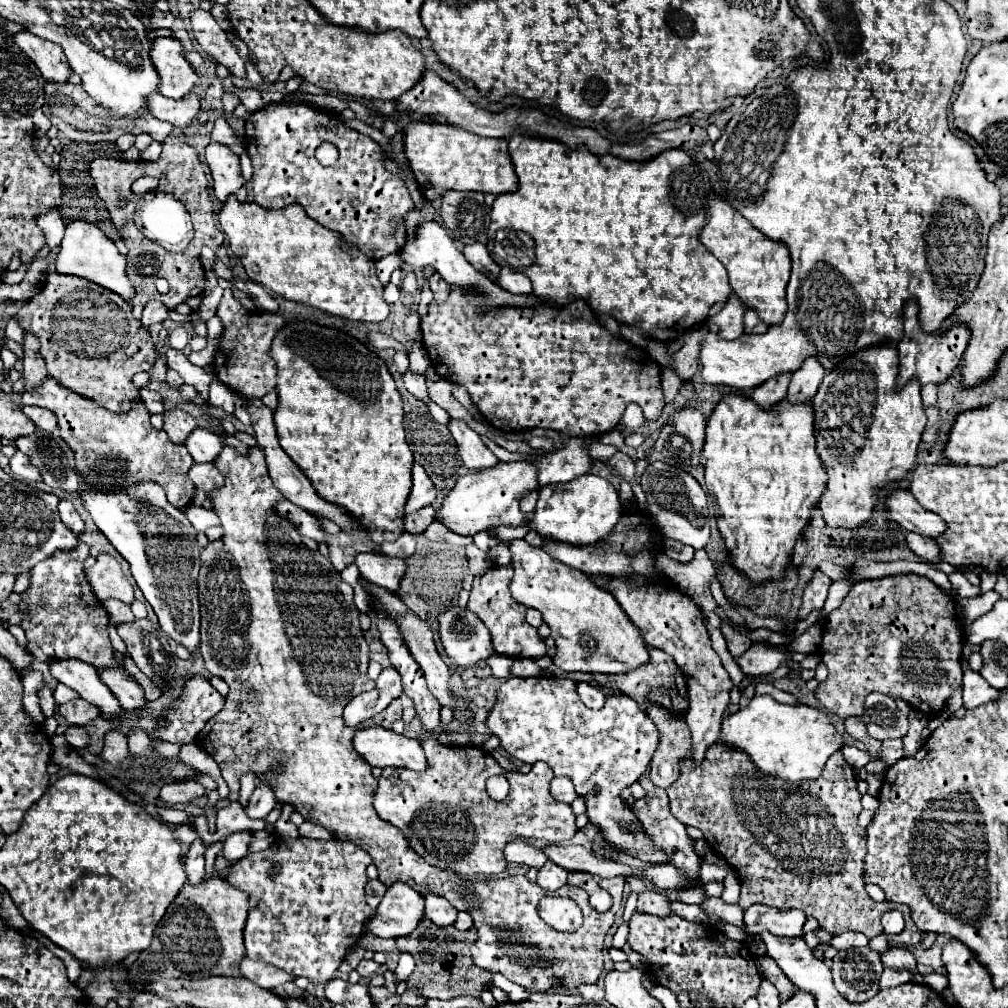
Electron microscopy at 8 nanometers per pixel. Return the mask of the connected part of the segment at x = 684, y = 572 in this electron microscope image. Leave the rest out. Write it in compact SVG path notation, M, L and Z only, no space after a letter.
M704 549L696 551L690 563L672 561L666 553L660 553L656 555L656 569L664 573L674 587L684 589L704 613L716 613L718 605L708 589L708 583L716 575L716 569Z

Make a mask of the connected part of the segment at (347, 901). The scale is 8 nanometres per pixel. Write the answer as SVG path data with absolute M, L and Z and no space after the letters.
M290 839L274 841L266 851L251 853L234 863L228 871L228 883L250 897L250 913L244 929L246 957L256 961L266 961L288 973L312 979L316 985L324 985L334 977L340 963L344 961L350 947L356 947L362 937L366 919L370 919L372 909L366 905L366 867L370 865L370 855L350 845L348 841L316 841L316 839Z

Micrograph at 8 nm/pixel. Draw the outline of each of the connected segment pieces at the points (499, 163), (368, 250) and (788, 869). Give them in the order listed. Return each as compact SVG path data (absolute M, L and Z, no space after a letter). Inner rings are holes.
M414 121L406 127L404 133L404 153L428 201L442 199L450 189L492 195L514 193L518 189L518 179L508 155L506 139L478 137L476 133L446 123Z
M270 103L260 111L252 113L246 121L244 147L254 165L252 191L254 201L260 207L284 209L286 205L298 203L306 209L308 217L312 217L320 225L326 225L332 231L338 231L346 245L360 249L372 261L402 251L406 243L406 215L414 209L410 193L398 175L384 169L384 155L378 143L374 143L369 136L340 124L338 115L310 105ZM324 141L338 147L338 161L334 163L334 167L324 167L314 159L314 151Z
M716 741L706 749L702 763L694 763L688 757L680 759L680 775L666 789L666 793L670 797L672 815L680 823L700 829L706 843L738 873L742 883L738 905L742 909L748 909L754 903L776 909L800 909L808 917L816 917L820 927L832 935L840 935L844 931L860 931L868 939L883 933L880 917L890 909L898 909L904 915L906 927L900 935L888 935L889 943L908 947L922 941L922 931L918 931L914 925L906 905L888 901L876 903L864 889L862 871L866 857L866 829L858 825L858 815L862 811L860 793L856 789L856 773L844 761L840 751L828 759L818 779L788 783L774 775L762 773L742 749L732 749L730 745Z

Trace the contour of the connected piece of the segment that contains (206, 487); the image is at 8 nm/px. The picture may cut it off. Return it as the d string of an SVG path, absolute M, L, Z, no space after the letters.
M198 463L198 465L194 465L190 469L190 479L204 493L210 493L210 489L220 489L224 485L224 475L216 469L214 463Z

